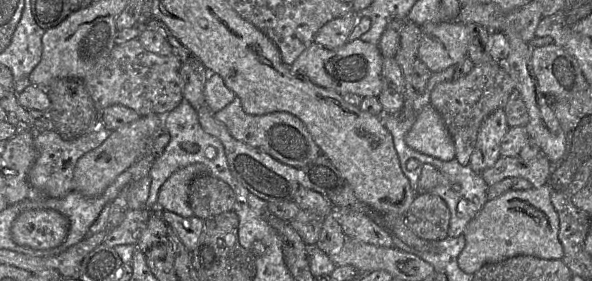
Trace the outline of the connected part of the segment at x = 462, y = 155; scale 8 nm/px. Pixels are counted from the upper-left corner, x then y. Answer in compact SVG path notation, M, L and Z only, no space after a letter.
M504 62L477 64L467 75L457 80L439 83L430 93L430 104L441 115L455 144L455 159L462 166L470 164L483 120L492 112L504 109L514 90L514 82L505 69Z

